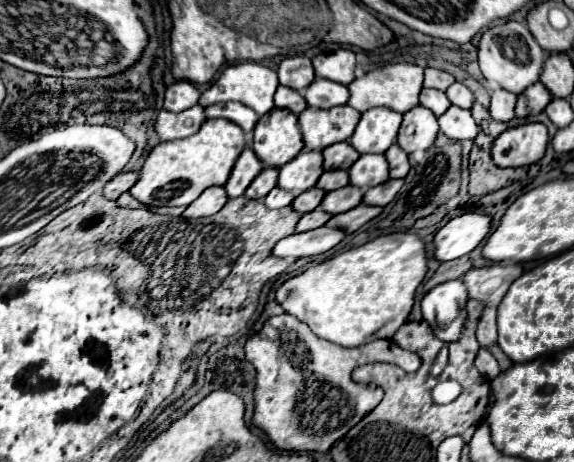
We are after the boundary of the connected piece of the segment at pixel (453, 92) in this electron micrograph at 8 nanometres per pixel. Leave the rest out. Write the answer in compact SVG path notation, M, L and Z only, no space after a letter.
M455 82L455 84L451 84L449 88L447 88L447 98L451 100L451 104L455 104L455 106L461 106L461 108L471 108L473 106L473 102L475 102L475 98L473 98L473 92L465 86L465 84L461 84L461 82Z

